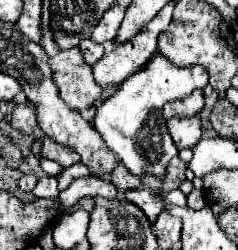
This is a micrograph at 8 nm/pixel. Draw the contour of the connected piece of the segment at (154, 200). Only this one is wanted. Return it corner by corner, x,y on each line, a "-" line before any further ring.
139,189
139,191
127,191
125,193
125,199
127,201
133,201
147,215
147,219
149,219
151,225
155,223
155,219
163,211
161,199
155,193
149,193
149,191
143,191
143,189

